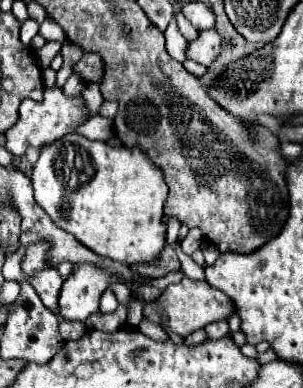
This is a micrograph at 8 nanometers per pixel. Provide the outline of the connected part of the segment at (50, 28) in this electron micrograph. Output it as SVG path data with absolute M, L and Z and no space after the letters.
M45 18L45 22L39 26L39 34L51 42L51 40L57 40L57 42L65 42L65 34L63 34L63 28L57 26L51 18Z

